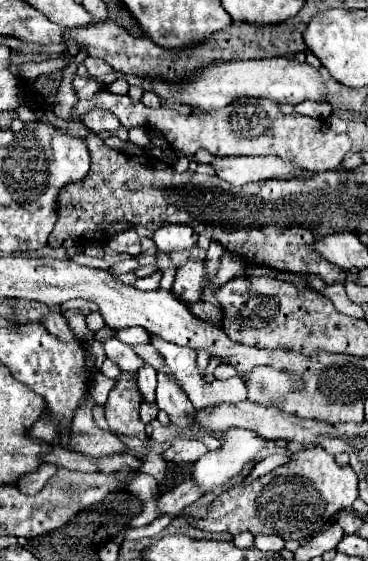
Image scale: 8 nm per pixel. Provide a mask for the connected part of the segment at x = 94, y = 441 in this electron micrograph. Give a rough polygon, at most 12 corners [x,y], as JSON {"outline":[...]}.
{"outline":[[84,395],[72,419],[70,447],[90,457],[128,451],[92,419],[94,399]]}

